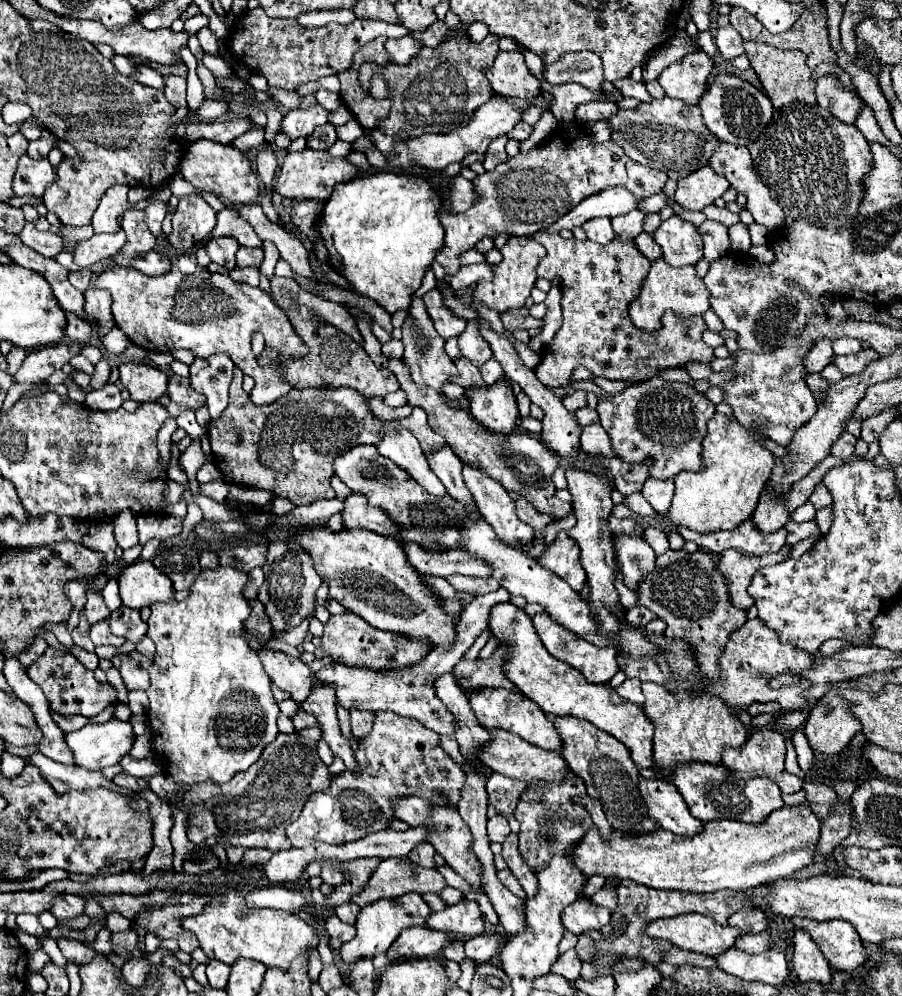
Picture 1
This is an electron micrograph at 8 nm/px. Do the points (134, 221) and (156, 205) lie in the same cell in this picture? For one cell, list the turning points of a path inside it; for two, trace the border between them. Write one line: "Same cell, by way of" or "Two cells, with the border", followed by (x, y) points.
Two cells, with the border (144, 211), (144, 222), (146, 223), (146, 226), (148, 226), (150, 232), (152, 232), (152, 234), (156, 236), (157, 239), (159, 239)

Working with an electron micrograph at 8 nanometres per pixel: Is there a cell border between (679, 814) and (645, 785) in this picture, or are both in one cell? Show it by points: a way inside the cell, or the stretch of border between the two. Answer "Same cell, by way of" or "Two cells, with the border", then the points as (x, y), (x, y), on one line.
Same cell, by way of (644, 790)

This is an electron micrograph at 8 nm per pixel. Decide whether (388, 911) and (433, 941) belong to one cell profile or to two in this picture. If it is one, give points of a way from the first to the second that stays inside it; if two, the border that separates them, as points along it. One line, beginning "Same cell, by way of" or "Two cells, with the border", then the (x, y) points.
Two cells, with the border (371, 959), (388, 953), (396, 938), (404, 930), (426, 925)

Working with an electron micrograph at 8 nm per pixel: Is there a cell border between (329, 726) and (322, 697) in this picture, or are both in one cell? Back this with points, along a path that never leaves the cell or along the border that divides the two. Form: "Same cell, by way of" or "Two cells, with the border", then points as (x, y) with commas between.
Same cell, by way of (329, 712)

